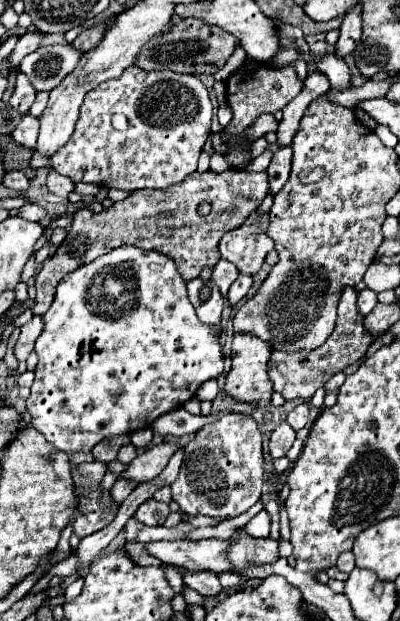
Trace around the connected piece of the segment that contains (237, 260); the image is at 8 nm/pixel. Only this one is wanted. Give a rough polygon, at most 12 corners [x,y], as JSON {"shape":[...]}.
{"shape":[[252,211],[222,235],[222,259],[242,273],[262,267],[274,241],[268,213]]}

